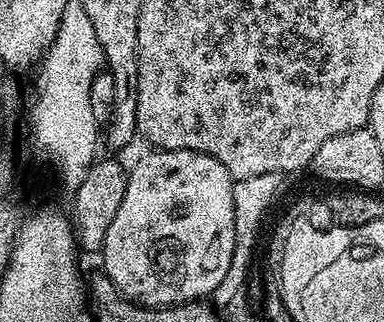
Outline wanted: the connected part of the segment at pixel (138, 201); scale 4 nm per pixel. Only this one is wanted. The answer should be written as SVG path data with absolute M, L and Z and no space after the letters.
M153 149L152 154L144 154L136 162L136 167L128 170L128 183L126 184L126 196L122 196L122 205L118 207L118 212L114 216L114 220L110 224L110 229L106 231L106 240L104 241L104 249L102 257L104 257L103 273L107 274L113 284L120 289L121 294L132 302L137 302L139 306L177 306L183 302L195 302L197 300L207 299L209 296L215 295L218 284L222 284L222 276L226 276L226 268L230 268L230 256L234 256L234 192L232 191L233 176L222 164L218 164L218 160L214 160L214 156L203 154L202 152L194 152L193 150L158 150Z

